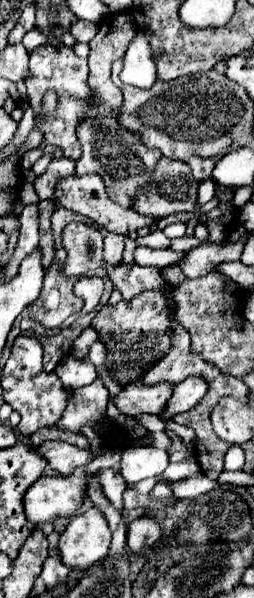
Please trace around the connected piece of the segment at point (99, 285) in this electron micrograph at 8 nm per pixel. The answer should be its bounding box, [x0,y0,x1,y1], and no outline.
[75,276,103,314]

